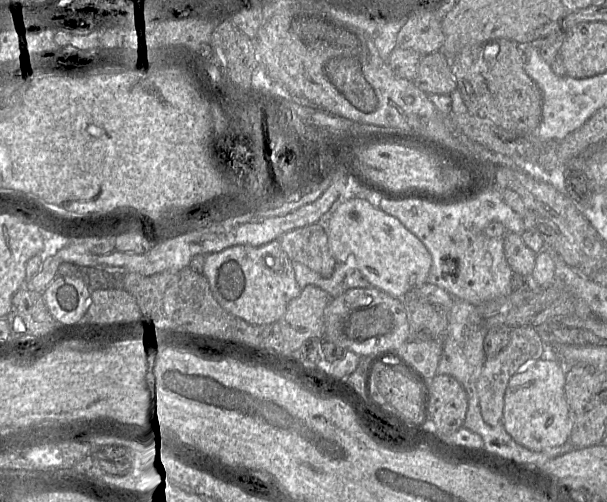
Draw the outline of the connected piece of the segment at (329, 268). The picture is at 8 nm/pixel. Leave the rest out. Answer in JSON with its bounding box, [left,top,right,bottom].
[278,222,337,277]

